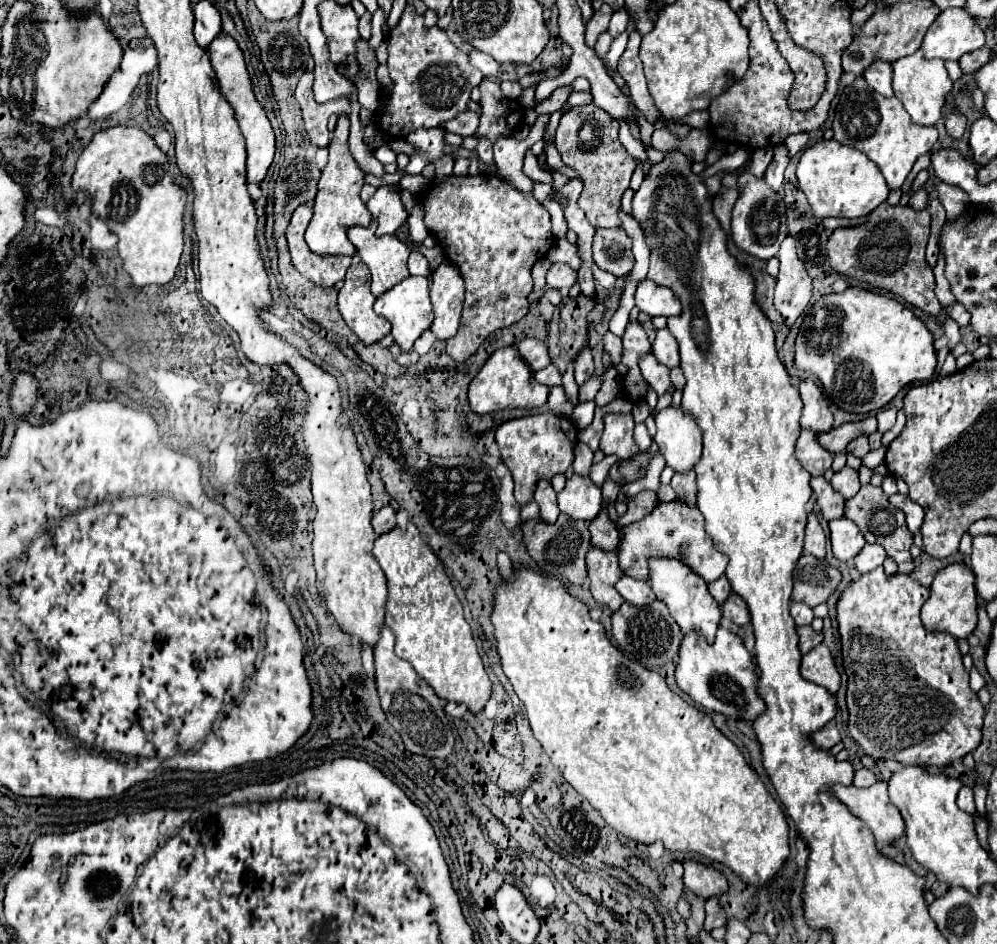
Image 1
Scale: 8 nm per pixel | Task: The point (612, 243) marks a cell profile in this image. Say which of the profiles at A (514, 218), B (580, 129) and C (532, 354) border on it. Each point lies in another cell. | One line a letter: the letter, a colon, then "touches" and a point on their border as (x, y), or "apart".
A: apart
B: touches (607, 227)
C: apart

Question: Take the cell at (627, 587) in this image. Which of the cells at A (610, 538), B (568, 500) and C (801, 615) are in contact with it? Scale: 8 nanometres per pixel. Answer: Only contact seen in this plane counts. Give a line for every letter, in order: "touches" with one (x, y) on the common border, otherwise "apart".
A: apart
B: apart
C: apart

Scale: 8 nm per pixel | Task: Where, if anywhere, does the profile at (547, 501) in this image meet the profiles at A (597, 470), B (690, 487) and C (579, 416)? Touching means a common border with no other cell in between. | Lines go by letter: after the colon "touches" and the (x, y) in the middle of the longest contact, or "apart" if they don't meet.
A: apart
B: apart
C: apart

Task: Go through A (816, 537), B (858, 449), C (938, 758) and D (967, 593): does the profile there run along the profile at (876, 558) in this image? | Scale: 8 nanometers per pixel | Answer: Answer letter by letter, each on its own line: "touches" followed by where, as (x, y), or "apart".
A: apart
B: apart
C: touches (872, 570)
D: apart

